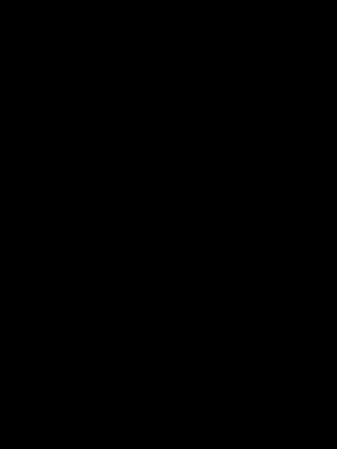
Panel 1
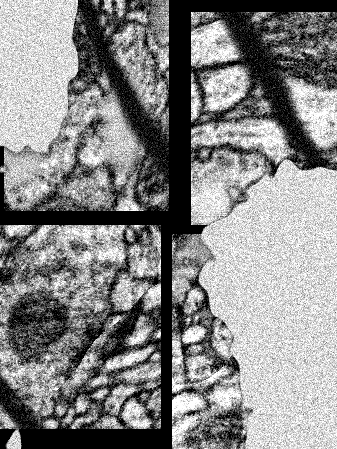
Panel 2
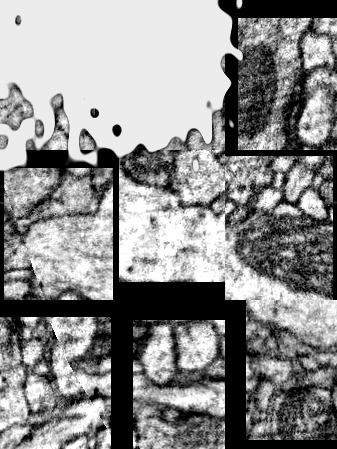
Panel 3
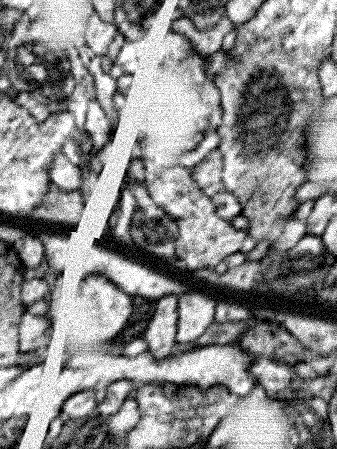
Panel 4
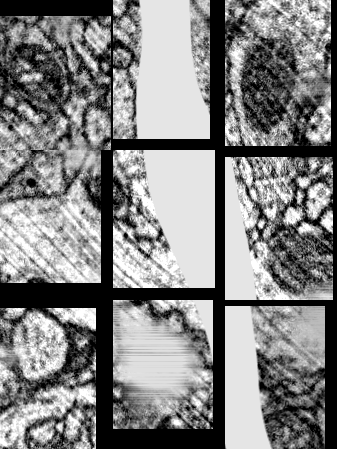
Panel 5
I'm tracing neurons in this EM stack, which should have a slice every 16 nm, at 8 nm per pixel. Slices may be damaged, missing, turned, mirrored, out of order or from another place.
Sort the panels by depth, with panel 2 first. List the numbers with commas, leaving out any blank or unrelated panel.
2, 4, 3, 5

